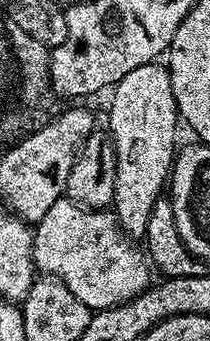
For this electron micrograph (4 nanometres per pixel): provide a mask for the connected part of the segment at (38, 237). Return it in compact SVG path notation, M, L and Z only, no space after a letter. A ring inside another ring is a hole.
M63 197L43 213L32 233L34 268L42 276L67 285L94 313L120 307L151 285L146 252L127 238L112 210L89 211Z

